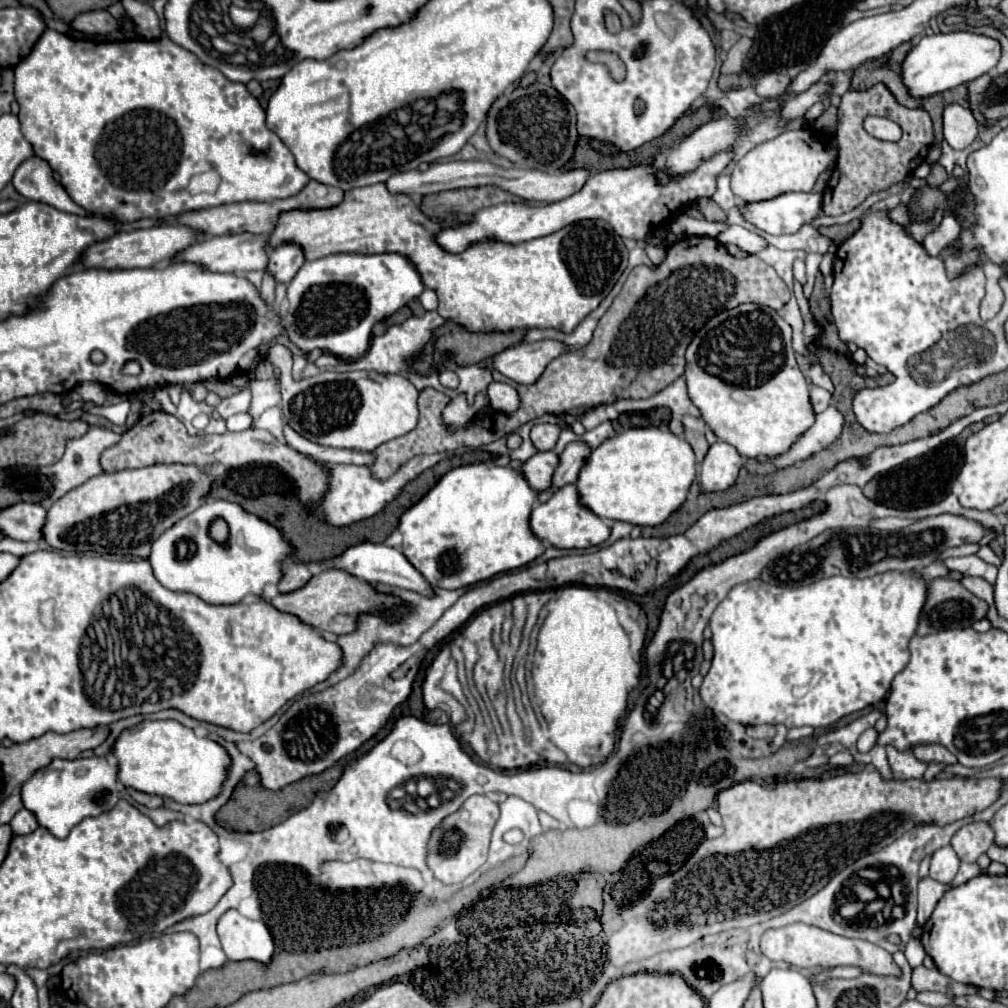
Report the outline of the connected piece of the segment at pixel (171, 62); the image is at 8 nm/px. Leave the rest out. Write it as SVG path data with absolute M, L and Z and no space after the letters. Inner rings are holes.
M45 30L41 38L35 42L29 56L25 56L15 66L15 98L19 102L19 122L23 136L33 146L35 156L49 162L53 172L59 174L61 186L67 190L67 194L83 206L91 214L115 218L119 222L133 222L141 218L165 218L171 214L191 212L191 210L203 210L209 206L221 206L229 202L273 202L279 198L291 198L297 194L307 182L309 176L293 162L293 154L287 150L287 146L267 128L265 124L265 110L253 98L245 84L229 82L219 70L213 70L213 66L205 66L195 54L189 54L189 50L177 46L167 36L159 40L123 40L123 42L101 42L95 44L91 40L75 40L65 34L59 34L55 30ZM203 170L215 170L221 178L219 188L215 194L179 194L187 188L189 178L193 174L199 174Z

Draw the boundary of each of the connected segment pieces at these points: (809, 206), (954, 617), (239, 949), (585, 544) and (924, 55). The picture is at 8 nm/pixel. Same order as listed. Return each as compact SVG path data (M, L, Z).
M789 192L765 202L743 202L737 206L745 222L767 234L793 234L811 222L821 210L821 194Z
M935 578L927 582L927 600L919 618L919 628L917 628L917 636L925 636L925 634L935 634L947 628L967 628L971 626L975 620L985 618L987 614L987 604L977 598L975 594L971 594L961 582L949 580L949 578Z
M229 910L219 918L217 934L231 962L255 960L269 964L273 956L273 938L267 926L261 920L255 922L241 916L237 910Z
M573 484L563 486L545 504L535 506L531 510L529 526L539 540L549 542L555 548L589 548L609 538L609 524L579 504L577 488Z
M955 30L945 34L923 36L917 46L907 54L903 62L903 82L909 92L917 98L927 98L931 94L939 94L951 90L959 84L969 84L979 76L991 72L1001 58L1001 44L999 40L975 34L969 30Z

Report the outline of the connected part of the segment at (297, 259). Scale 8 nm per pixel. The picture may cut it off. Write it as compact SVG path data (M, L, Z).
M283 244L283 246L277 246L273 250L273 254L269 254L267 272L275 278L277 284L289 284L303 262L305 262L305 258L303 258L303 252L299 246Z

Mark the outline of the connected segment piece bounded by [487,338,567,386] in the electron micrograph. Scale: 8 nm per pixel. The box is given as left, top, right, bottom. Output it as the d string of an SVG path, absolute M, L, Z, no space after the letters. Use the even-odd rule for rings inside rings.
M539 340L539 342L521 342L493 356L487 364L511 378L517 384L533 384L543 374L545 366L563 354L567 346L559 340Z

